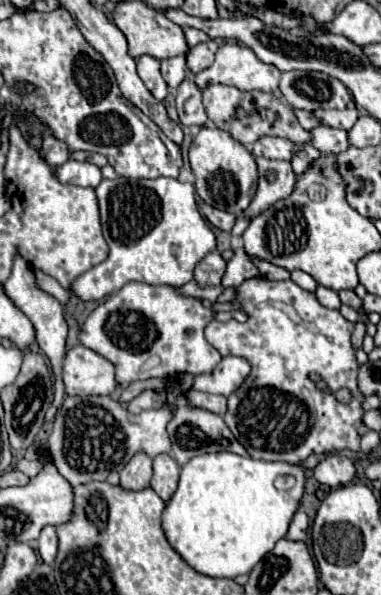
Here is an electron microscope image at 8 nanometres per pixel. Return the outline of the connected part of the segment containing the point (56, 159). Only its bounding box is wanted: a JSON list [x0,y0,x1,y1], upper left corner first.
[42,136,70,166]

